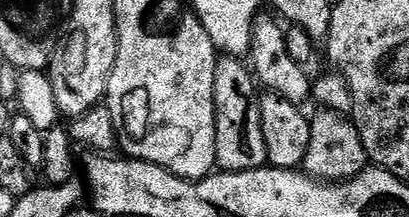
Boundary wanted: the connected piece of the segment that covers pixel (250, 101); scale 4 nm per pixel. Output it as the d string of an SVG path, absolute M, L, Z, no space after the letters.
M220 56L215 71L215 82L213 83L213 91L215 92L215 147L217 150L217 165L220 170L228 173L241 173L244 169L261 169L268 164L267 148L265 147L265 135L261 127L261 115L259 114L259 98L260 94L257 90L257 82L253 76L252 70L238 57Z

